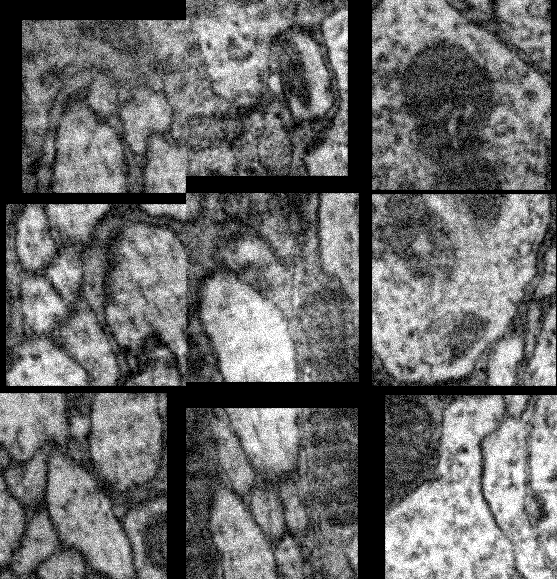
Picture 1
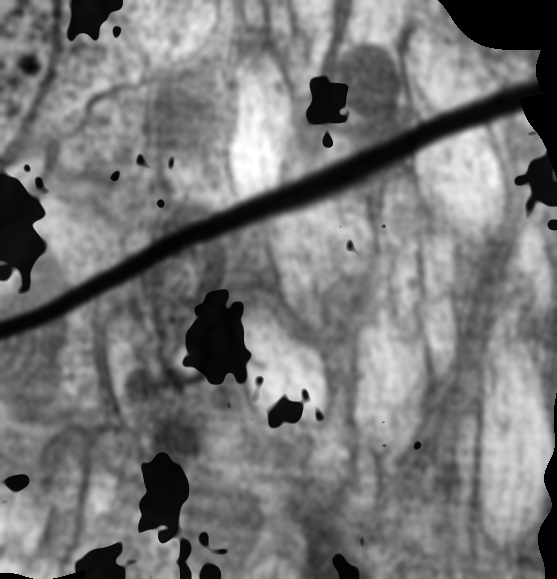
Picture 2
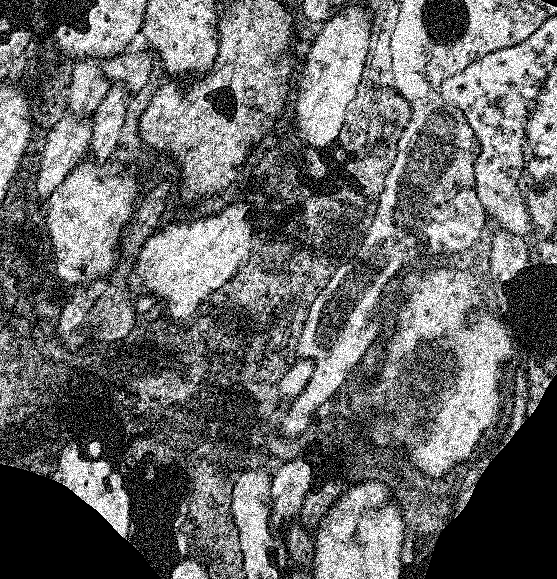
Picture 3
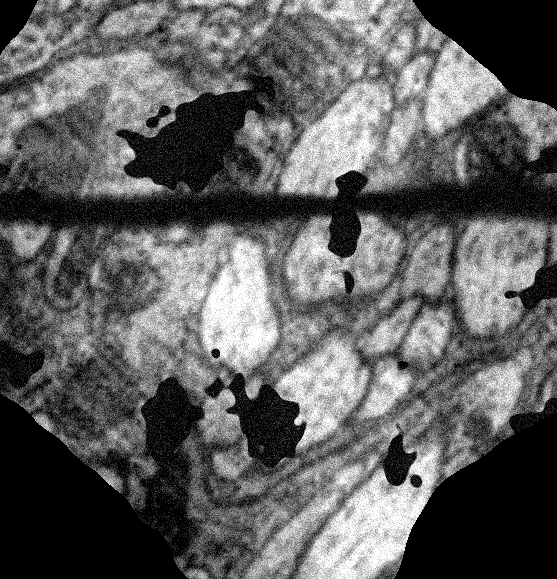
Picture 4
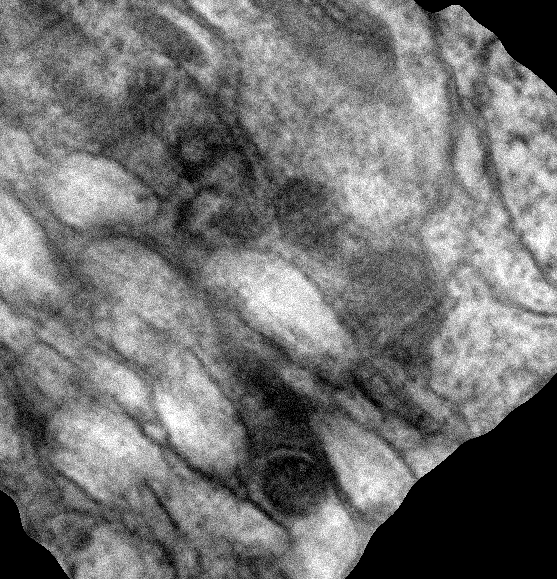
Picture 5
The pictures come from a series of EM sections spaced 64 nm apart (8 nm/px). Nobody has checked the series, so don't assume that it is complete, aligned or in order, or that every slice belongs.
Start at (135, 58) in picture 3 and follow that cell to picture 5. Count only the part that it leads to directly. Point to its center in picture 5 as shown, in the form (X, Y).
(129, 389)

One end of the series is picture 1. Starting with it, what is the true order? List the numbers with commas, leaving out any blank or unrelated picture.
1, 5, 4, 2, 3

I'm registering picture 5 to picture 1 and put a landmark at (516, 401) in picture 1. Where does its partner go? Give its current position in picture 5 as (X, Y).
(483, 195)

